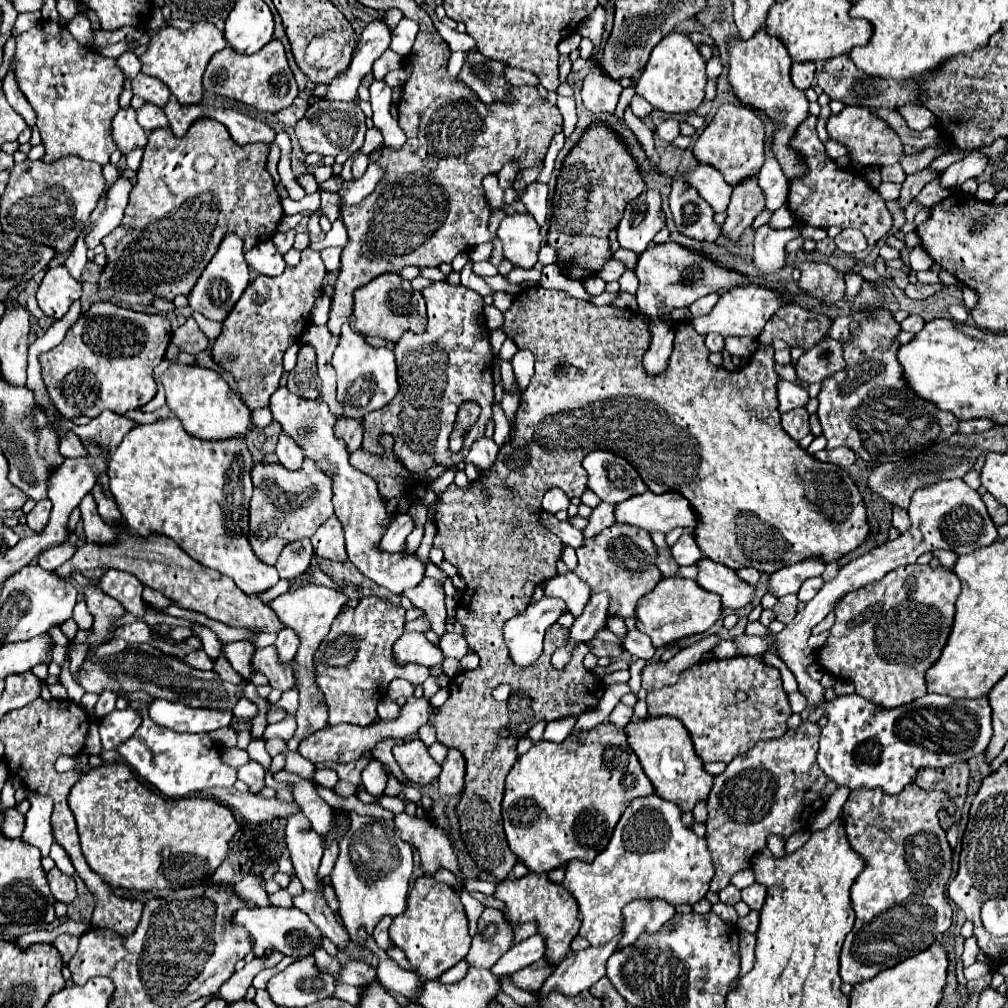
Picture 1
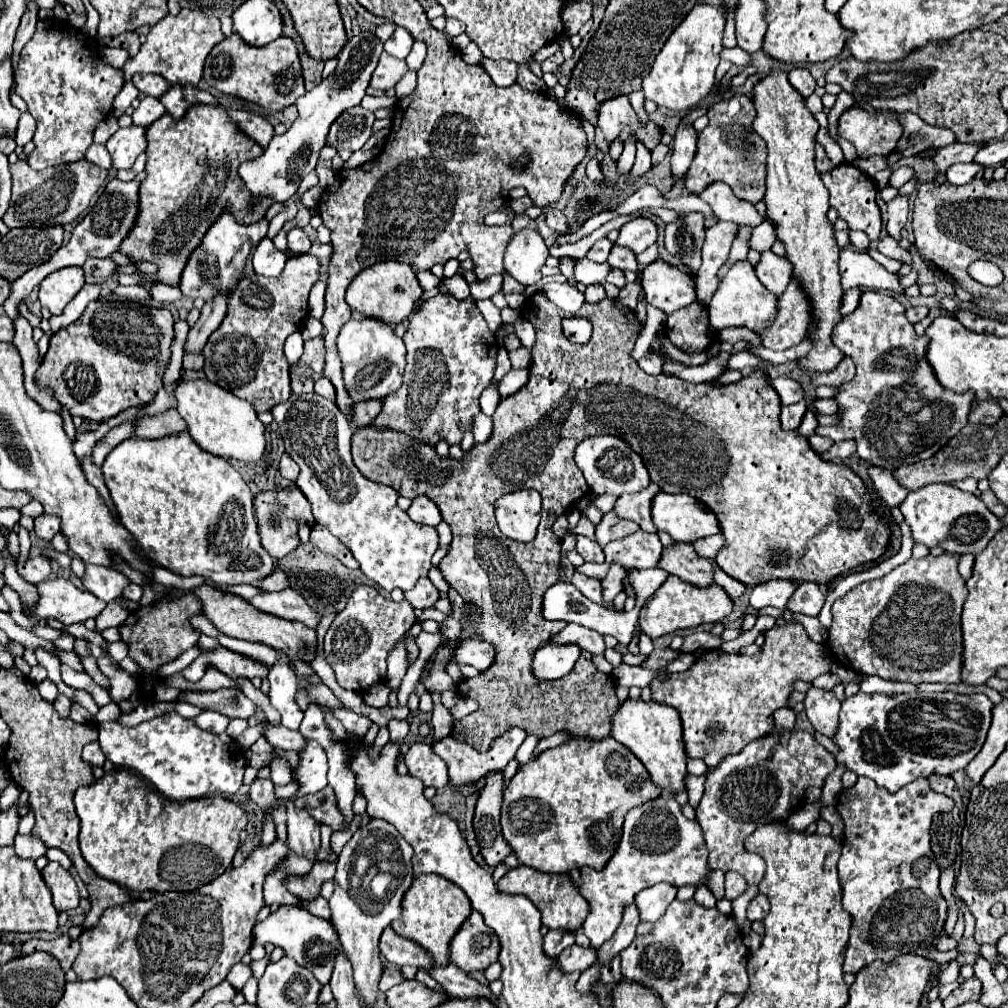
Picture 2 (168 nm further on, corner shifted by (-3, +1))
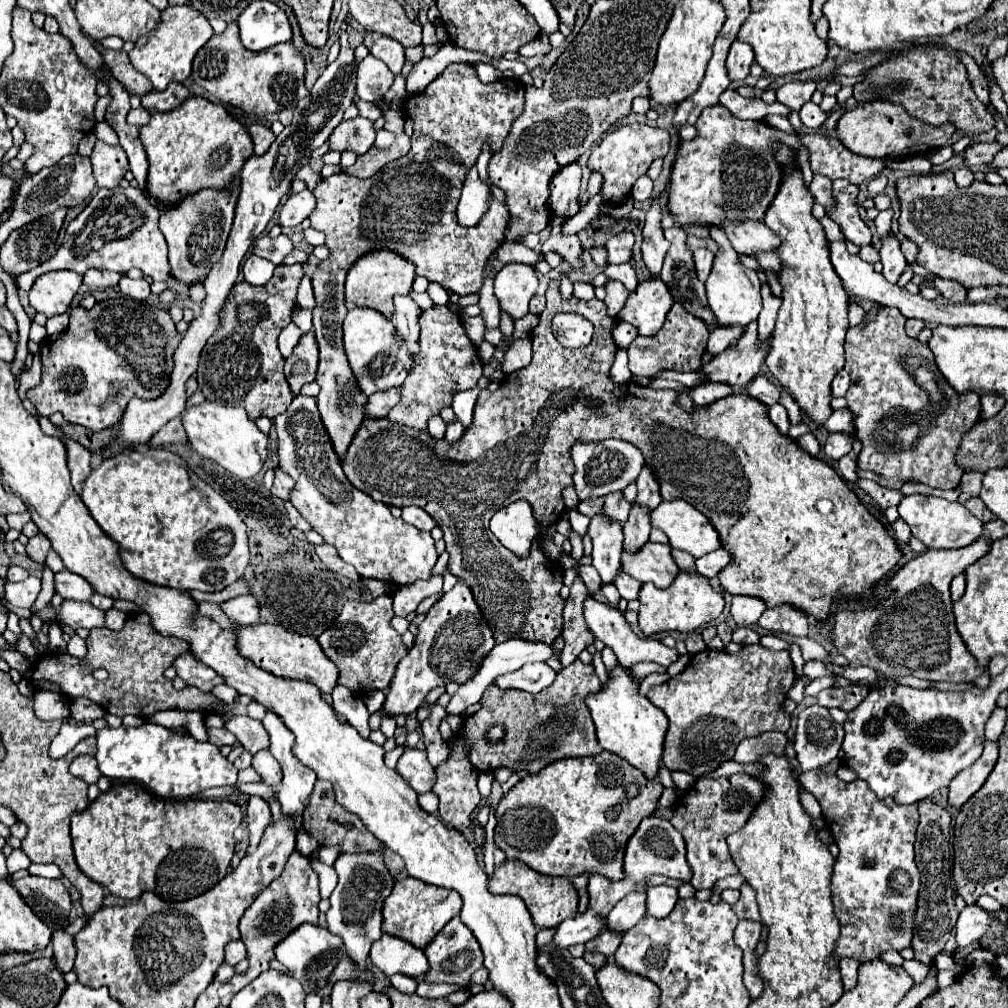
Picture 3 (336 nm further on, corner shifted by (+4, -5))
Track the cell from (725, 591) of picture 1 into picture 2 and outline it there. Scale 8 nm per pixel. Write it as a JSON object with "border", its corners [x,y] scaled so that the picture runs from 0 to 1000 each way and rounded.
{"border":[[[670,539],[670,543],[660,545],[658,559],[654,563],[664,566],[666,570],[672,570],[680,578],[686,578],[691,582],[709,580],[709,574],[707,574],[709,559],[705,555],[691,553],[686,539]]]}

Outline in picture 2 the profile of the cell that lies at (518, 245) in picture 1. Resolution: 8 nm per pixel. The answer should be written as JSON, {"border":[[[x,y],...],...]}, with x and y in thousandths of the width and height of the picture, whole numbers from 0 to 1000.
{"border":[[[533,227],[513,229],[501,247],[501,269],[515,281],[527,285],[537,279],[537,265],[545,247]]]}

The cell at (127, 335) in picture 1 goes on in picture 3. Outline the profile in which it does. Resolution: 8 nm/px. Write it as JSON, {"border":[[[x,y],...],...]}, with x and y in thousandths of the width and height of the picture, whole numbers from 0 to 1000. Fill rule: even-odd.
{"border":[[[117,295],[117,297],[97,299],[89,309],[81,305],[73,305],[69,309],[67,326],[58,332],[48,332],[40,340],[42,380],[36,386],[30,386],[26,394],[34,400],[40,412],[50,414],[52,410],[60,408],[67,420],[75,420],[91,428],[107,426],[121,416],[121,410],[131,394],[157,396],[165,388],[173,364],[171,352],[179,336],[181,332],[175,328],[169,311],[165,307],[147,301]],[[111,378],[127,378],[127,386],[123,386],[123,390],[115,390],[115,386],[111,386]]]}

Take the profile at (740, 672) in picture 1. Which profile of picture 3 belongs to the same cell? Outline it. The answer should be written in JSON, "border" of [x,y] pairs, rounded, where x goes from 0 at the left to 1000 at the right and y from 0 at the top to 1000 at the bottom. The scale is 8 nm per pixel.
{"border":[[[740,640],[730,650],[724,650],[720,646],[704,646],[704,644],[687,650],[683,662],[675,670],[667,672],[657,680],[647,682],[641,689],[653,703],[659,705],[665,717],[659,731],[657,757],[665,765],[681,765],[688,771],[694,771],[698,767],[712,763],[718,755],[724,755],[736,733],[760,725],[780,727],[784,721],[784,709],[774,705],[774,697],[780,693],[780,688],[784,686],[788,676],[790,670],[782,646],[766,646],[756,640]]]}

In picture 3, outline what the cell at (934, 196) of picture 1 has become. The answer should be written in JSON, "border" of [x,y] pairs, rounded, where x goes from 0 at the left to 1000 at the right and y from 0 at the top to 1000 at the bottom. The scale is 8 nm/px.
{"border":[[[964,142],[962,146],[958,146],[956,156],[958,156],[958,166],[966,168],[966,166],[978,166],[990,150],[994,150],[996,144],[992,142]]]}

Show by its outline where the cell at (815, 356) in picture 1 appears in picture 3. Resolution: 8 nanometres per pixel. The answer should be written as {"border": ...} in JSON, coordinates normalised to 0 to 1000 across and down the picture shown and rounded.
{"border":[[[835,366],[835,368],[827,374],[825,392],[827,392],[827,394],[837,394],[839,388],[841,388],[841,382],[843,382],[843,374],[841,374],[841,370]]]}

